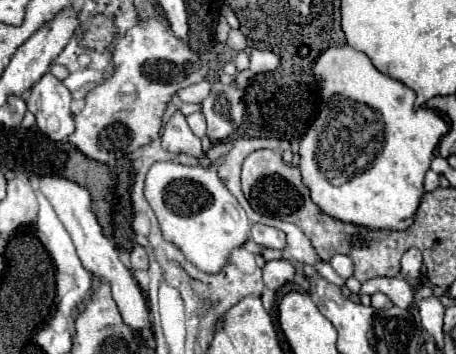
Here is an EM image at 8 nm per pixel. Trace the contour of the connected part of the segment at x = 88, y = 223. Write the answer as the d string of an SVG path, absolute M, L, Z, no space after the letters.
M41 174L39 176L39 186L41 186L41 192L45 194L45 198L55 208L55 214L59 216L59 220L63 222L63 226L71 234L73 244L77 248L77 254L79 254L83 266L93 276L97 276L97 278L101 278L101 280L111 284L113 300L117 302L117 308L119 308L119 312L123 316L123 322L129 324L141 338L149 338L149 332L153 328L151 320L149 320L149 308L147 308L147 304L145 304L145 300L141 296L139 286L135 284L135 280L131 276L131 270L121 262L117 248L103 234L103 228L97 222L97 216L95 216L95 212L91 208L89 190L79 186L73 180L67 180L67 178L61 178L61 176L55 176L55 174Z

